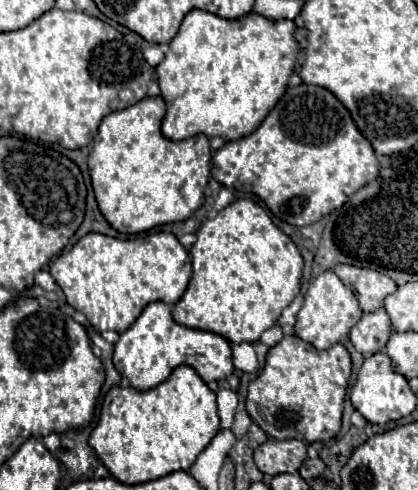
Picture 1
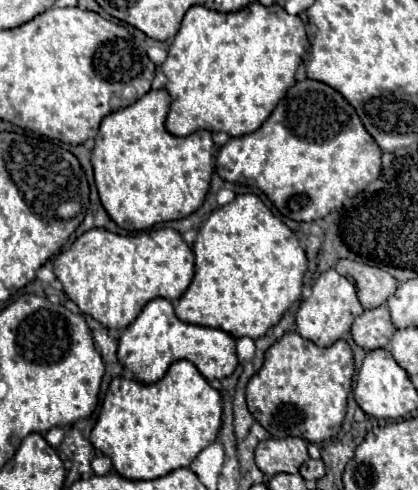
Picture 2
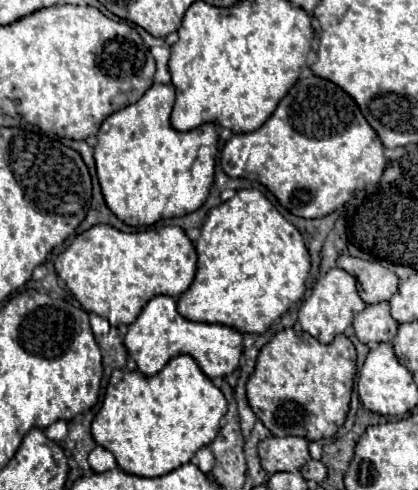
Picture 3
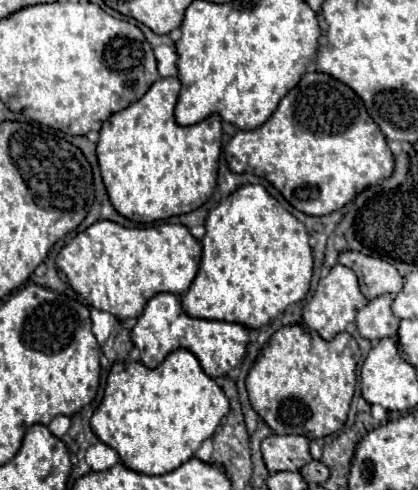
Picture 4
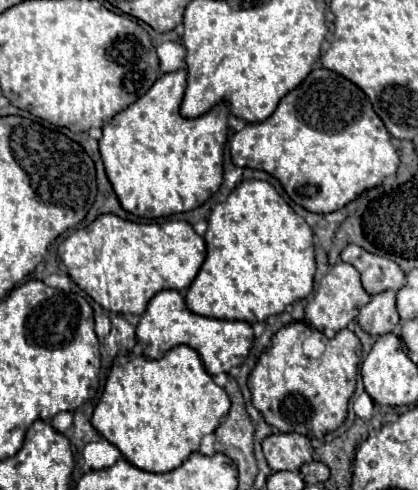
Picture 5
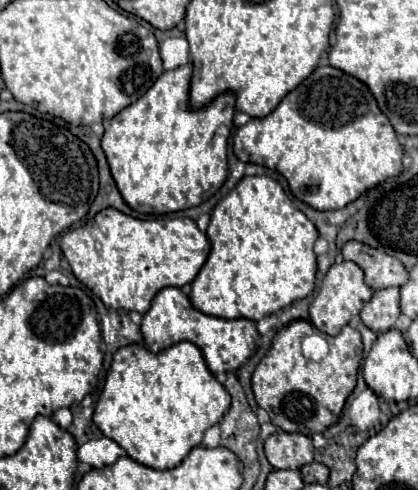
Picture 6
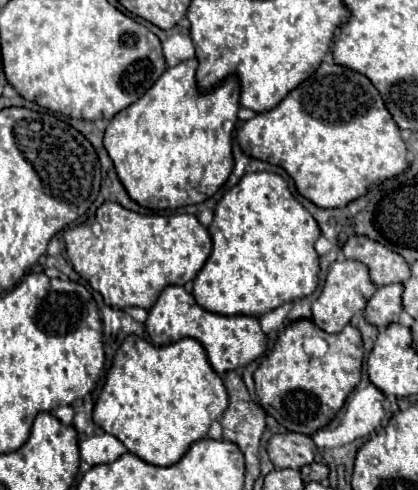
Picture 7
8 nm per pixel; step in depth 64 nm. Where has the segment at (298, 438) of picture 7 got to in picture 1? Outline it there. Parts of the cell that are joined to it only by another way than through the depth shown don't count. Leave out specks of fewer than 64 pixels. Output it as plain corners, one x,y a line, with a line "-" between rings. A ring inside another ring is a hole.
266,440
254,450
256,466
262,474
296,474
306,460
306,444
302,440

